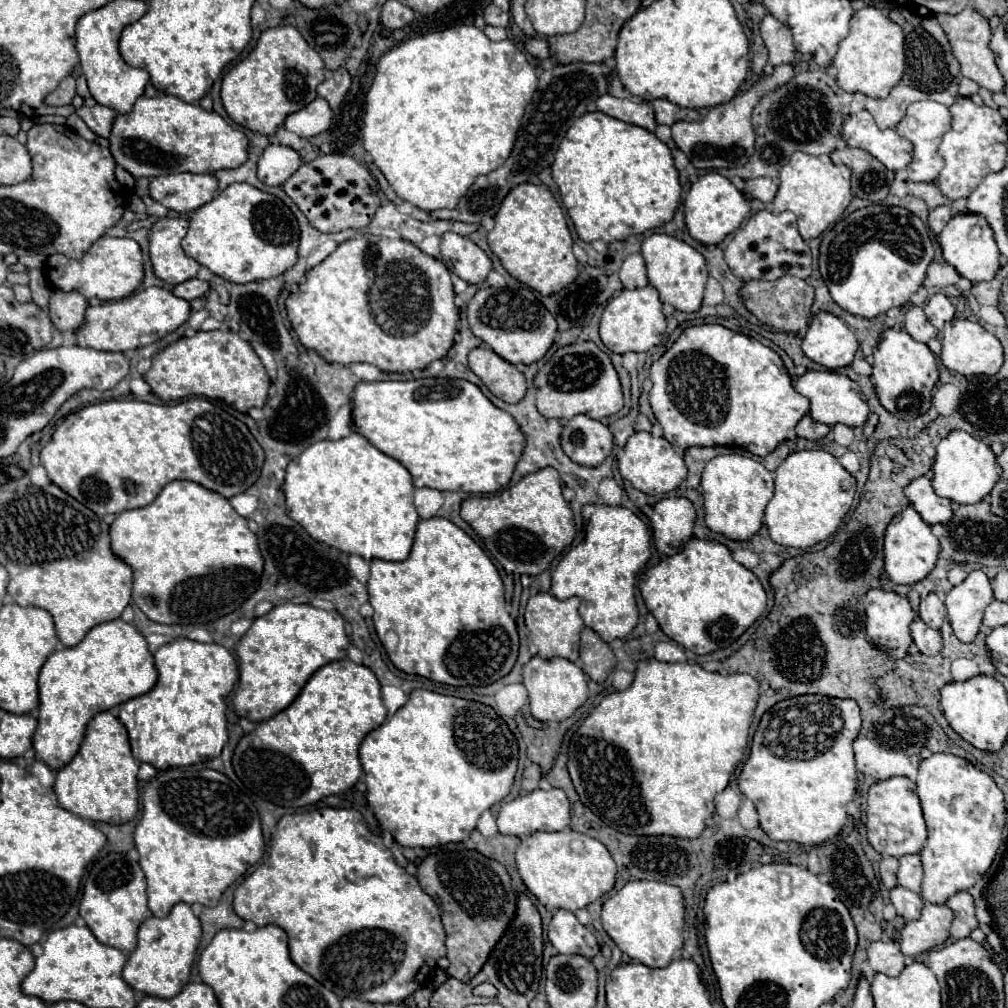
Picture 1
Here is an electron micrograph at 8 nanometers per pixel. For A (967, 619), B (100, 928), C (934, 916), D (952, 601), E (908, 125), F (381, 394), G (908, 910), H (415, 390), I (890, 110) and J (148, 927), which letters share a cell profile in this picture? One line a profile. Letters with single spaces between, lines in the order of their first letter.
A D
B
C
E
F H
G
I
J

